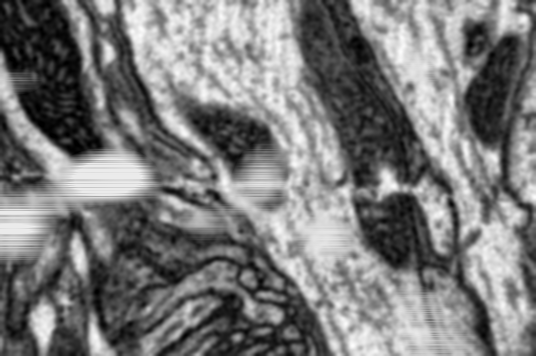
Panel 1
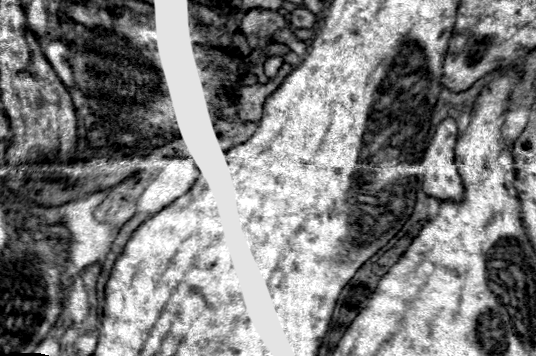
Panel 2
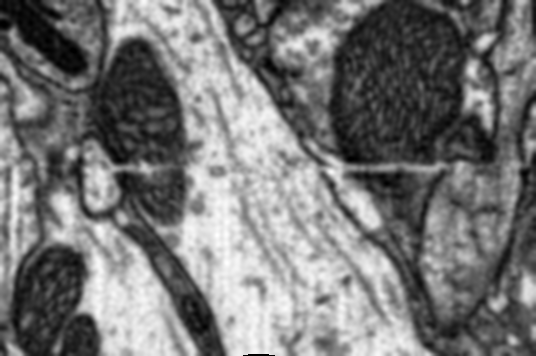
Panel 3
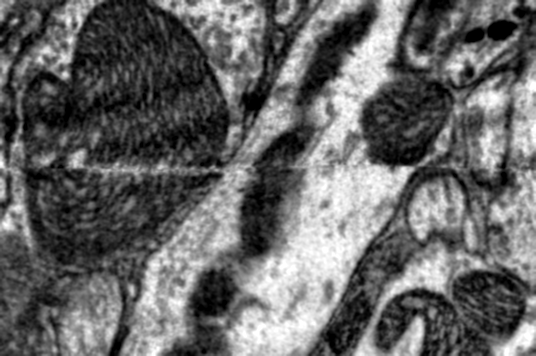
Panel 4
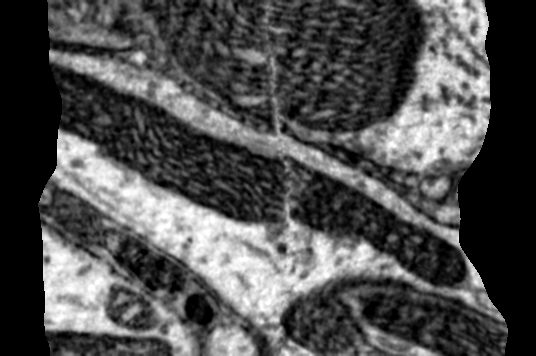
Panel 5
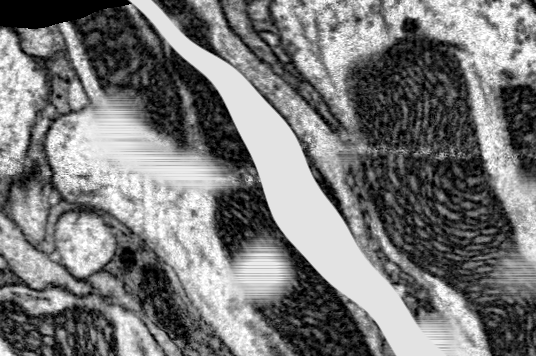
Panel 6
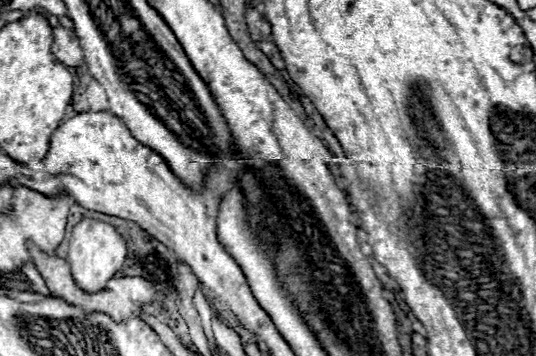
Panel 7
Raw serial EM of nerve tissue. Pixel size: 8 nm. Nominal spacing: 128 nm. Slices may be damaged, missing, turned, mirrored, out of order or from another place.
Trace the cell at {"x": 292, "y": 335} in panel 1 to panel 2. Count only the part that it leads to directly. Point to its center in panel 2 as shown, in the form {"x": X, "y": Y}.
{"x": 301, "y": 18}

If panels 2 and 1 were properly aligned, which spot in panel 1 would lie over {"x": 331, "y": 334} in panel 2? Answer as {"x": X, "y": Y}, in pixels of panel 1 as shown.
{"x": 328, "y": 3}

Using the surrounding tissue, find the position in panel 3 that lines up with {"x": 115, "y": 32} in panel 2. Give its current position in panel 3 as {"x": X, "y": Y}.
{"x": 403, "y": 25}

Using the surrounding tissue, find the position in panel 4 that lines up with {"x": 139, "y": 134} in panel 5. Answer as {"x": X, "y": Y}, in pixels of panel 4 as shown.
{"x": 211, "y": 295}

